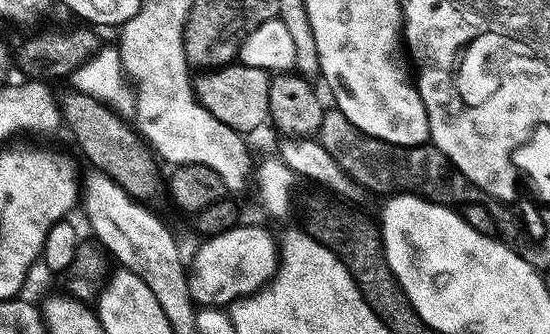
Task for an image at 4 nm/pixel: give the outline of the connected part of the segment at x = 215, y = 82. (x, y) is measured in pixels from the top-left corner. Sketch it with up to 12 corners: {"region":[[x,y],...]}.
{"region":[[241,64],[197,75],[198,102],[251,136],[271,121],[268,70]]}

